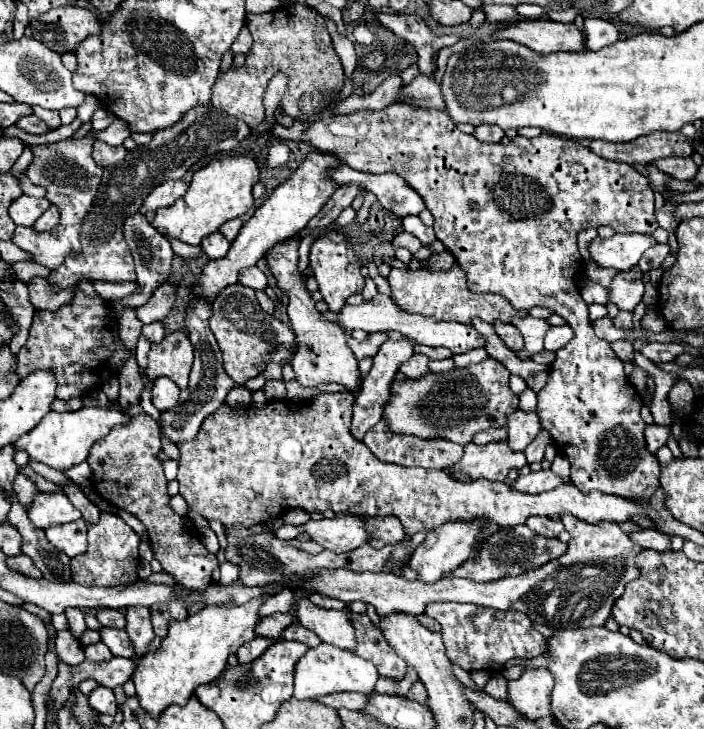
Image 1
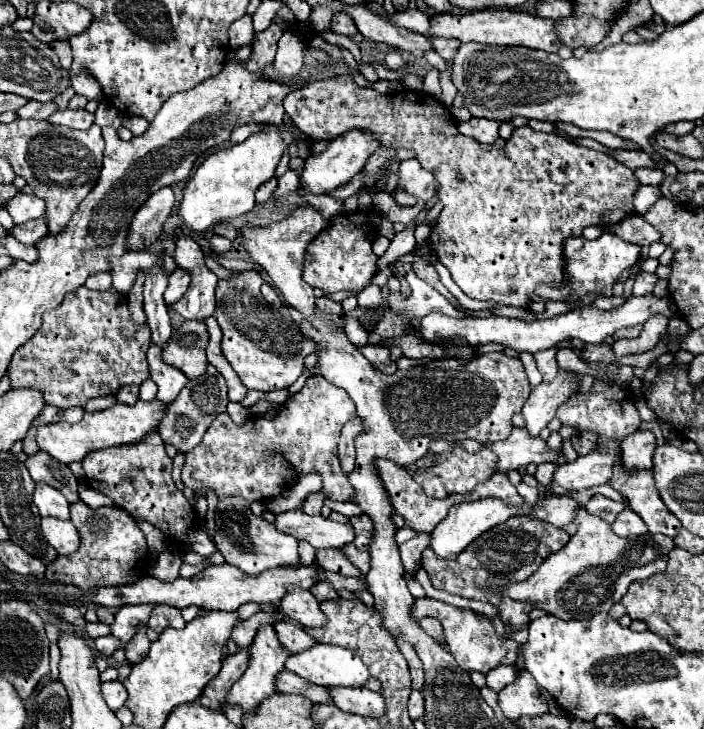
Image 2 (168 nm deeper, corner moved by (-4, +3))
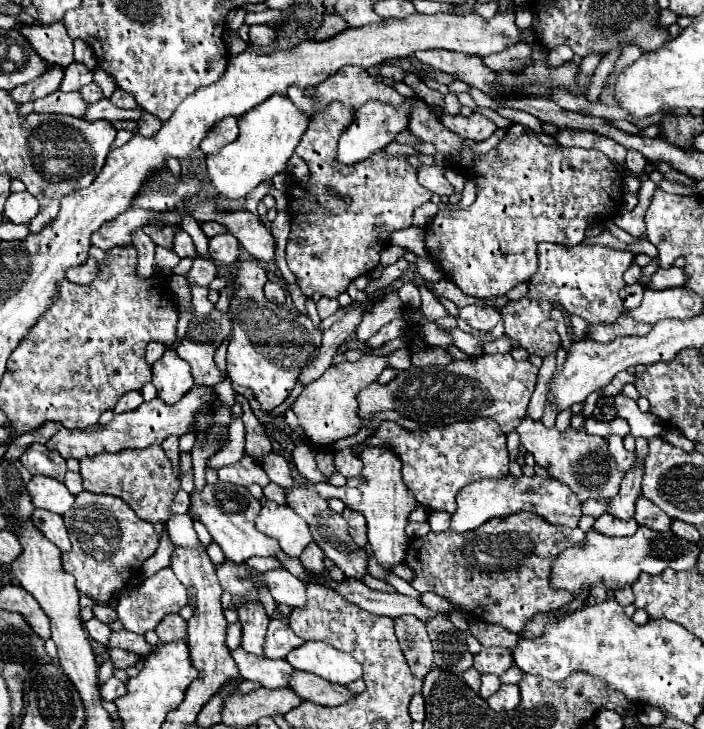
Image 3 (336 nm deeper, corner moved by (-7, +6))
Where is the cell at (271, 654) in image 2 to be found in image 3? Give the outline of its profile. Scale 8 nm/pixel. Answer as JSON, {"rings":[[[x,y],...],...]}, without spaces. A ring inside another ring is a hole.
{"rings":[[[258,602],[246,604],[238,610],[242,622],[242,648],[254,656],[264,656],[264,638],[270,618],[264,612],[264,606]]]}

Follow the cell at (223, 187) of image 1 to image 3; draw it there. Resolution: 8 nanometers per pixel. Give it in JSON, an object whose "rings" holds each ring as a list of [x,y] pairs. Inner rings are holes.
{"rings":[[[274,96],[268,98],[268,102],[252,108],[248,114],[244,114],[244,118],[238,118],[238,126],[242,132],[236,142],[206,158],[210,184],[218,190],[222,198],[232,202],[246,198],[258,184],[286,170],[290,156],[294,154],[300,138],[308,128],[308,118],[304,118],[304,114],[300,112],[302,110],[298,110],[286,96]]]}

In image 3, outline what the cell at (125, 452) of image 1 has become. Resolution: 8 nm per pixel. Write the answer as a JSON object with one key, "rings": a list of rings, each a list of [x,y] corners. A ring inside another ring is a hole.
{"rings":[[[148,446],[144,450],[122,450],[120,454],[96,454],[80,460],[80,474],[84,482],[84,490],[94,494],[112,494],[128,502],[132,510],[156,524],[168,522],[174,504],[174,496],[180,490],[180,480],[172,470],[172,462],[166,456],[162,446]]]}

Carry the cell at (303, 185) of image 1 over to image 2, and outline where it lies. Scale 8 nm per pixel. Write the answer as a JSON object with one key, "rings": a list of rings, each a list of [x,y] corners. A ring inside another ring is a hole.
{"rings":[[[351,129],[349,133],[343,133],[341,137],[335,137],[329,147],[321,155],[309,155],[305,161],[305,169],[301,173],[301,191],[303,193],[329,193],[341,185],[345,185],[353,175],[357,175],[367,159],[375,153],[379,147],[379,141],[373,139],[373,133],[363,129]]]}

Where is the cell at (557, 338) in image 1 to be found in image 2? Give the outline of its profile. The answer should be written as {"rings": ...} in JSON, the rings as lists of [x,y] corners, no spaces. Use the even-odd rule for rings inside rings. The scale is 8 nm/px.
{"rings":[[[631,295],[625,305],[611,309],[611,311],[601,311],[595,305],[589,307],[579,307],[569,313],[561,313],[551,319],[539,319],[533,323],[519,321],[519,319],[509,319],[509,317],[487,317],[487,319],[473,319],[473,317],[463,317],[463,319],[453,319],[443,313],[429,313],[427,317],[421,319],[421,337],[431,343],[443,343],[453,337],[465,339],[469,345],[479,345],[479,343],[501,343],[505,347],[511,347],[519,353],[529,351],[537,353],[543,349],[549,349],[557,345],[563,339],[581,339],[585,343],[601,343],[609,335],[613,335],[621,327],[633,327],[633,325],[643,325],[649,317],[653,315],[665,315],[665,317],[675,317],[677,307],[673,307],[671,297],[655,297],[655,295],[643,295],[635,297]]]}

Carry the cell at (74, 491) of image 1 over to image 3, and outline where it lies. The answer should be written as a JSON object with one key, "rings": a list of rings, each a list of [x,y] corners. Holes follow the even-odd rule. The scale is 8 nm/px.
{"rings":[[[30,444],[26,448],[26,452],[20,456],[20,462],[26,466],[26,470],[30,474],[50,476],[60,482],[64,482],[64,476],[68,472],[66,460],[60,458],[60,454],[56,454],[56,450],[50,450],[44,444]]]}

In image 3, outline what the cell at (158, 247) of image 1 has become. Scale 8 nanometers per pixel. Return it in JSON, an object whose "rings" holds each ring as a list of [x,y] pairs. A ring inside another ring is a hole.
{"rings":[[[150,342],[148,346],[146,346],[146,360],[148,360],[148,364],[154,364],[162,354],[164,354],[164,344],[160,344],[160,342]]]}

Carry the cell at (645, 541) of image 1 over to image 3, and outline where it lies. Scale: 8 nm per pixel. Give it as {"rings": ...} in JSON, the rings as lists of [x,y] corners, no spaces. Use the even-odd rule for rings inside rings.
{"rings":[[[602,514],[594,522],[594,528],[608,536],[632,536],[638,530],[638,522],[634,518],[622,520],[622,518],[612,518],[612,514]]]}

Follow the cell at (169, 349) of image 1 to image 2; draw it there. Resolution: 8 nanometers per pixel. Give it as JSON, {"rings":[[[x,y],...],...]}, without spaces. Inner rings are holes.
{"rings":[[[185,321],[175,337],[163,349],[163,361],[181,369],[189,379],[201,377],[207,369],[205,347],[209,343],[209,333],[203,321]],[[181,335],[181,343],[179,337]]]}

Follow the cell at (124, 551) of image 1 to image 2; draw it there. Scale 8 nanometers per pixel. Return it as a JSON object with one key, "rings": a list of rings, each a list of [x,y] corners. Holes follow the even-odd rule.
{"rings":[[[83,501],[71,505],[71,523],[81,535],[81,545],[75,553],[57,557],[45,569],[45,581],[75,585],[81,591],[95,587],[119,587],[135,583],[149,567],[149,547],[137,521],[119,507],[91,509]]]}

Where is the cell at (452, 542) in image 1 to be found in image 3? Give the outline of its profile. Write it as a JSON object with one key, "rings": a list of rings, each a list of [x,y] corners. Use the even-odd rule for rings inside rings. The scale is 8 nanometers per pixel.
{"rings":[[[506,476],[506,478],[490,478],[490,480],[480,480],[480,482],[468,484],[456,496],[456,504],[458,504],[456,512],[450,516],[450,532],[456,532],[456,534],[476,530],[478,526],[482,526],[484,522],[488,522],[492,518],[506,518],[520,510],[540,514],[550,524],[562,524],[562,526],[570,526],[570,528],[576,528],[576,524],[582,516],[582,512],[580,512],[582,502],[572,494],[572,490],[568,490],[566,484],[552,480],[552,478],[544,480],[540,476],[534,476],[534,478]]]}

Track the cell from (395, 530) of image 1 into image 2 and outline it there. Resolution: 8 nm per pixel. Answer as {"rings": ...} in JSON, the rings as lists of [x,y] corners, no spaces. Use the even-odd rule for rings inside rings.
{"rings":[[[357,515],[357,517],[351,517],[351,525],[355,529],[355,541],[353,541],[353,545],[359,551],[367,551],[369,549],[369,541],[373,537],[371,519],[365,517],[365,515]]]}

